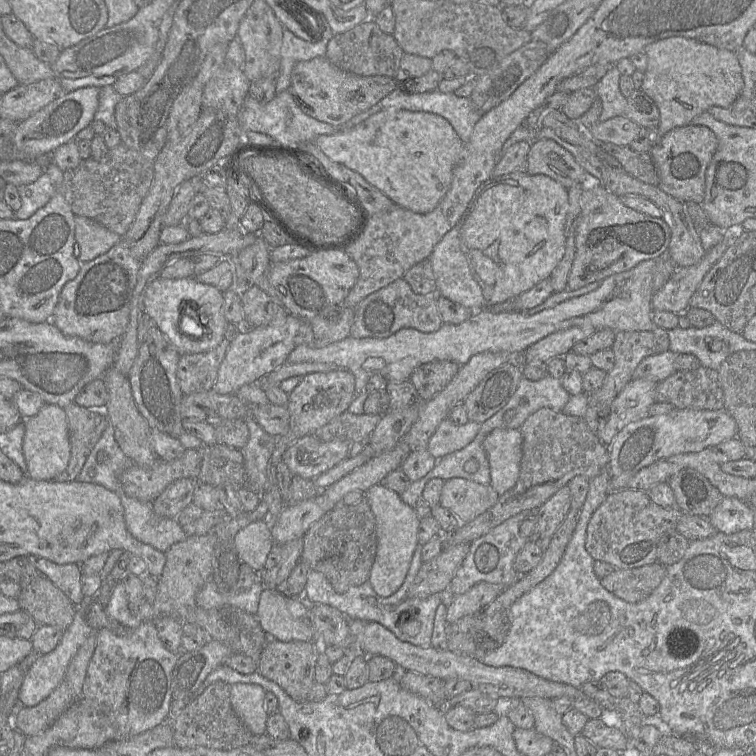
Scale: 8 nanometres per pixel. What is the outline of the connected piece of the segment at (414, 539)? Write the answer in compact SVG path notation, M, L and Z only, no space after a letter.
M383 484L372 486L365 494L376 521L378 547L369 582L376 594L387 598L402 585L409 570L414 552L419 547L418 528L420 519L414 508L401 500L401 497Z

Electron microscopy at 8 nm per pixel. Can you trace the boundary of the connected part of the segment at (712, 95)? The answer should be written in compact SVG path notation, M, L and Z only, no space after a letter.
M673 36L648 44L644 52L648 60L641 90L654 101L659 109L658 130L662 135L676 127L689 125L693 118L707 112L712 106L722 108L731 106L743 90L742 69L734 51L682 36Z

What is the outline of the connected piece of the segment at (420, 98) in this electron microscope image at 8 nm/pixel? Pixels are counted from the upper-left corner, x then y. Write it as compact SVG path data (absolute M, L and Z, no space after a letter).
M397 88L379 101L383 109L396 108L413 112L428 112L446 119L466 144L477 122L482 118L470 98L462 98L454 93L439 90L410 94Z

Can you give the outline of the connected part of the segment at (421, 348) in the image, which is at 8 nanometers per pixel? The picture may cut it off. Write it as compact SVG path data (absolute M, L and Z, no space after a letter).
M646 260L637 264L631 270L611 275L603 280L602 285L595 291L580 297L569 299L534 315L527 315L525 311L507 310L493 311L481 309L473 311L464 322L453 325L443 323L439 330L424 333L414 328L403 328L387 338L347 338L331 343L323 348L312 348L307 343L296 346L289 354L288 363L299 362L325 362L334 363L340 368L350 371L355 377L355 397L366 391L368 380L380 374L389 382L402 382L409 380L413 371L422 364L433 361L452 361L461 366L465 365L471 357L484 352L504 352L511 356L521 355L530 346L546 336L572 327L591 328L595 330L610 329L614 332L622 331L650 331L656 326L652 321L653 277L656 272L658 260Z

